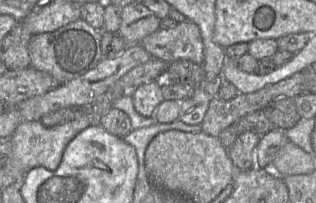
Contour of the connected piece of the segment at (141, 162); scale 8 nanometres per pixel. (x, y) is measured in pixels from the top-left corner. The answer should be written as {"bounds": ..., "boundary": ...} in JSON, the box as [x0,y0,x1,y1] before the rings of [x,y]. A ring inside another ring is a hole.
{"bounds":[123,119,202,171],"boundary":[[[180,119],[171,123],[155,122],[151,126],[133,129],[123,139],[134,147],[137,155],[138,166],[140,169],[146,171],[145,168],[145,152],[150,141],[160,132],[168,130],[180,130],[189,133],[202,132],[200,125],[188,125],[180,121]]]}

